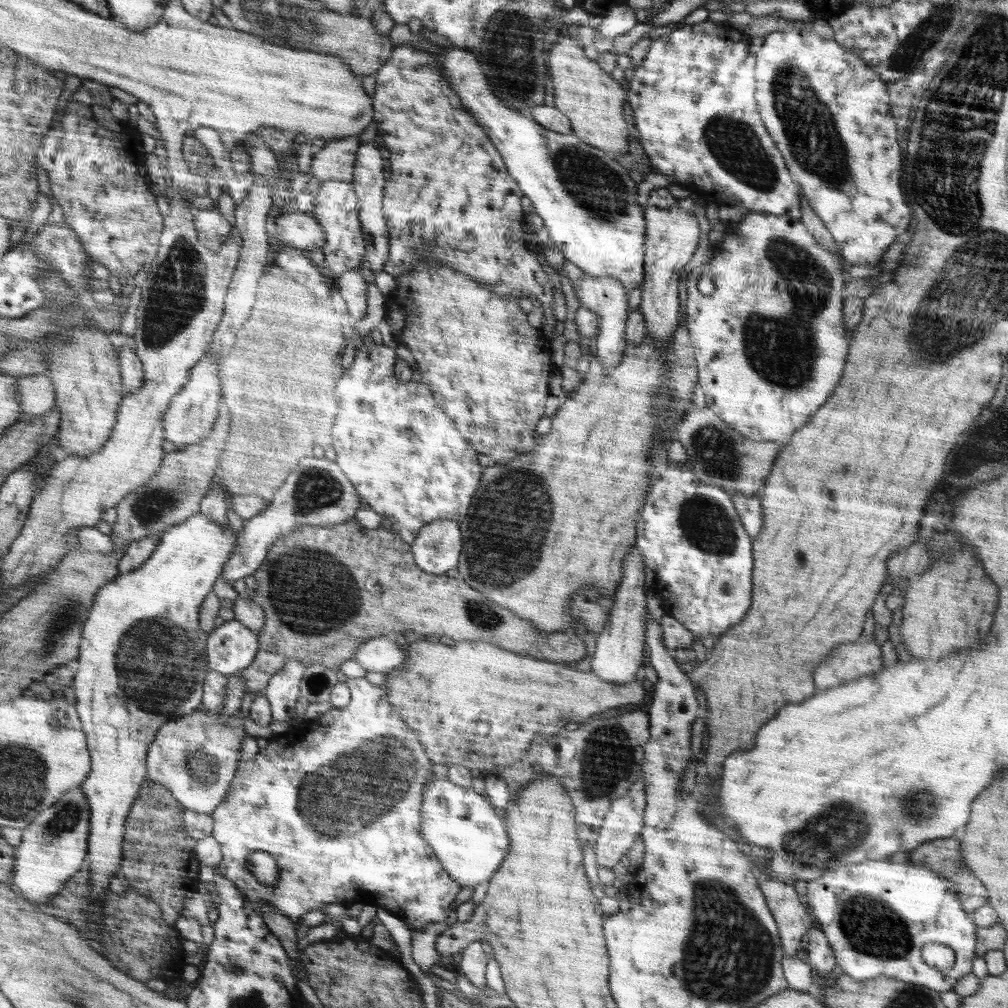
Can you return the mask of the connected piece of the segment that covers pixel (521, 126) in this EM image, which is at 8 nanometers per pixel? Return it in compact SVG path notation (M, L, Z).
M444 47L439 54L440 65L448 81L454 85L462 97L462 103L485 128L492 143L497 147L507 165L512 178L519 182L524 196L532 201L531 210L542 220L549 232L550 242L556 245L565 256L585 274L593 277L612 277L619 280L630 293L636 286L642 286L646 271L644 214L636 204L638 188L630 180L628 172L606 151L580 140L574 133L559 134L547 130L541 123L518 109L509 107L491 89L491 83L484 75L483 68L474 56L474 51L462 48Z

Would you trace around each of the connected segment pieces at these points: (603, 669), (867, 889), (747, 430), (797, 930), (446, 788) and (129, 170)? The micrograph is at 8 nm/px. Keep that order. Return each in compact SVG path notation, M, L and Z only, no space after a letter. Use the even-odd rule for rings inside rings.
M636 546L627 554L623 562L623 577L614 594L615 603L611 616L602 632L597 635L596 651L591 660L591 671L606 682L624 684L635 680L638 668L642 666L644 650L644 616L646 616L646 598L644 598L644 561Z
M858 862L828 870L822 877L807 881L807 898L818 926L824 931L842 972L856 981L894 978L909 985L920 985L939 994L954 990L960 978L972 973L975 958L976 924L960 904L956 886L951 880L924 866L892 862ZM940 943L954 950L952 968L938 971L924 963L922 947Z
M749 212L738 223L738 228L732 230L731 234L726 234L724 241L716 245L712 260L705 266L694 269L687 276L688 298L685 314L697 362L698 382L705 394L707 407L715 411L724 422L734 427L742 436L758 442L778 441L785 445L790 440L790 436L810 420L810 416L830 398L828 394L836 388L844 370L851 340L843 317L844 285L847 279L842 271L842 265L843 262L840 258L817 243L815 235L807 229L807 225L802 221L786 215ZM703 272L710 274L712 282L714 282L715 290L709 296L702 295L696 287L698 278Z
M770 880L759 883L766 896L767 905L771 907L783 937L784 951L794 957L802 949L802 936L812 930L812 918L806 914L798 894L792 886L782 884L782 880Z
M443 773L427 782L423 794L422 835L448 874L462 886L486 884L510 854L510 835L484 795L458 786Z
M72 98L68 101L62 118L44 136L44 146L40 148L40 166L48 174L52 194L62 208L65 222L72 227L72 230L76 230L79 242L87 254L106 266L114 276L133 278L142 268L142 264L150 263L150 260L157 256L158 240L162 240L160 234L163 234L162 222L165 220L162 220L156 208L154 194L150 194L145 165L140 164L140 160L144 158L141 142L138 141L138 148L134 148L132 160L132 146L129 140L122 140L127 136L108 130L90 114L93 112L88 105L82 106Z

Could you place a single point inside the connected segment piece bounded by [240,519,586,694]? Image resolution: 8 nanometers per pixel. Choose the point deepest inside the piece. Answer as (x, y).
(324, 590)

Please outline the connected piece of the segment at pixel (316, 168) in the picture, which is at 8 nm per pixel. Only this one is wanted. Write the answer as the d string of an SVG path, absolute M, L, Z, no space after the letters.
M340 138L340 142L326 143L319 151L315 149L309 172L324 181L352 182L353 170L360 145L359 138Z

